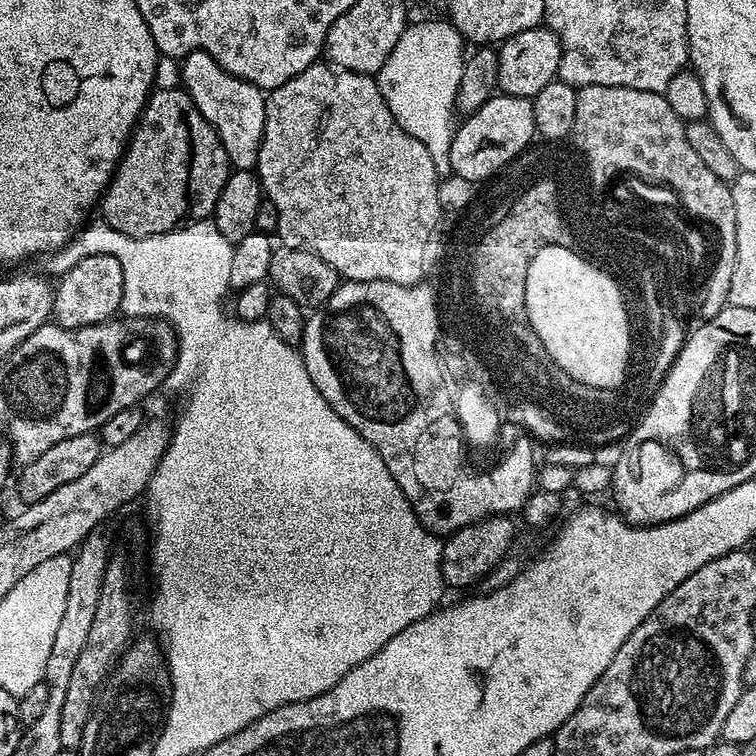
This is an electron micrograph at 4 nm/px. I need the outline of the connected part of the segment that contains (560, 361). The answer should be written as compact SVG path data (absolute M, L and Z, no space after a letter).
M548 244L538 250L522 275L525 286L525 312L539 347L544 348L553 362L578 383L584 383L586 386L616 384L616 380L620 380L620 372L626 371L628 328L624 308L620 308L620 296L616 293L616 288L612 288L612 280L604 280L604 276L600 276L596 268L581 264L573 251L556 244Z

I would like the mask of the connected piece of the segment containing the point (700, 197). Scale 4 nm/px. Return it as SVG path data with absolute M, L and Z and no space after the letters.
M586 86L576 93L578 98L578 114L574 114L576 136L579 148L587 153L588 160L592 160L592 172L596 172L596 180L607 180L608 176L617 169L633 168L646 176L653 176L656 180L672 183L673 187L684 196L684 204L692 208L692 212L700 212L700 216L708 216L716 228L720 228L720 236L724 236L724 260L732 260L732 214L734 212L734 198L729 181L718 178L706 167L702 158L686 138L685 121L670 110L670 102L666 102L664 95L650 90L630 90L626 86Z

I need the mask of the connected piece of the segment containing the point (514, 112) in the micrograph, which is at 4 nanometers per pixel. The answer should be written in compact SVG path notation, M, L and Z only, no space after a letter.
M495 94L472 115L463 117L464 125L452 134L450 166L464 180L488 180L505 169L512 160L523 157L528 143L536 136L534 106L526 96Z

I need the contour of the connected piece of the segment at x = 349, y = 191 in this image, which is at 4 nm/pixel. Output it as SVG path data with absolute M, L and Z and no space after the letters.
M317 62L306 70L302 70L302 74L290 78L290 82L271 89L267 93L264 105L266 106L266 126L254 171L260 177L263 195L270 202L274 202L274 207L278 209L278 226L275 235L278 240L280 236L279 243L283 247L298 248L302 252L309 252L322 258L322 262L329 264L335 270L337 277L344 280L380 280L382 274L390 274L398 264L396 262L398 252L394 252L392 256L388 252L390 248L388 242L394 244L394 250L396 250L396 244L400 242L408 246L406 250L424 252L424 248L418 248L418 244L422 244L420 240L430 240L432 234L426 234L422 232L422 228L416 228L416 226L412 228L412 224L416 224L416 218L406 218L406 196L442 196L441 177L436 171L434 158L430 158L430 150L426 150L426 146L422 146L418 138L410 138L410 134L406 134L406 130L398 126L394 114L390 114L390 106L386 106L386 98L382 98L382 90L375 75L346 72L335 66L329 66L327 63Z

